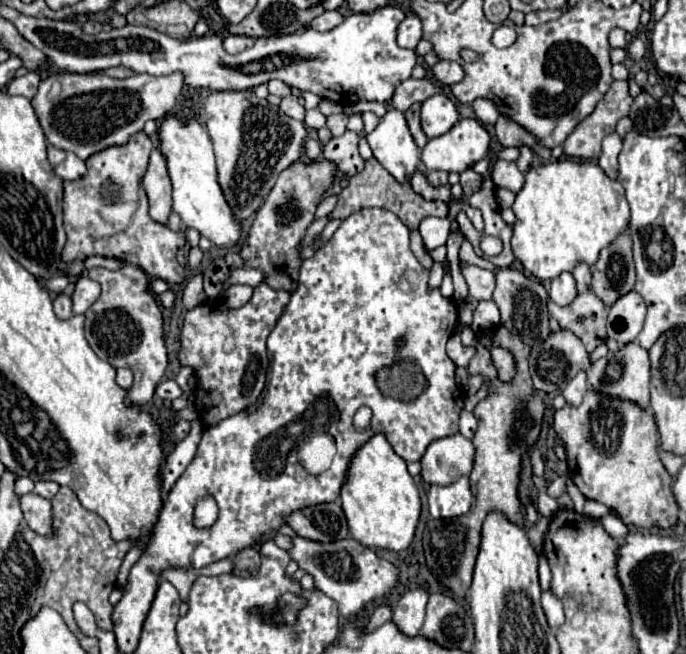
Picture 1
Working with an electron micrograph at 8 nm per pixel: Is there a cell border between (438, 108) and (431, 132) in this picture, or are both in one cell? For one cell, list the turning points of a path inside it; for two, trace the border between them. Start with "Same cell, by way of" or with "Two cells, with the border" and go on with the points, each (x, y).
Same cell, by way of (436, 120)

